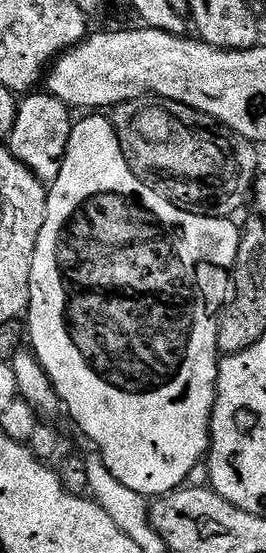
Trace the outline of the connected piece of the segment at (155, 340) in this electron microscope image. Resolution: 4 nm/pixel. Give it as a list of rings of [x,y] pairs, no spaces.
[[[83,115],[83,117],[74,122],[69,135],[69,143],[65,151],[65,159],[61,163],[61,171],[57,175],[55,181],[50,182],[47,189],[47,210],[45,211],[45,223],[41,227],[41,231],[37,235],[37,247],[33,251],[33,263],[31,264],[31,274],[29,275],[29,303],[27,304],[27,312],[25,314],[25,322],[27,321],[27,329],[31,332],[30,348],[35,354],[35,358],[41,363],[41,367],[49,375],[51,386],[55,389],[55,394],[59,396],[60,402],[65,406],[65,413],[75,420],[75,425],[92,441],[94,448],[97,450],[99,460],[105,463],[105,467],[109,467],[111,474],[121,483],[125,483],[125,487],[129,487],[129,491],[137,491],[142,497],[148,499],[158,499],[166,497],[168,493],[174,493],[176,489],[183,486],[185,477],[189,475],[193,467],[196,467],[206,458],[211,448],[211,412],[215,406],[215,381],[219,378],[219,362],[221,354],[219,344],[217,343],[217,331],[219,330],[219,315],[223,312],[223,306],[227,304],[229,296],[229,286],[231,284],[230,270],[235,268],[235,260],[237,259],[237,251],[239,250],[239,234],[240,226],[234,225],[227,217],[202,217],[203,213],[192,211],[187,207],[180,207],[173,201],[166,201],[159,194],[158,188],[152,187],[148,182],[137,179],[135,172],[129,167],[129,163],[125,159],[125,155],[121,151],[121,143],[119,136],[115,133],[115,126],[110,120],[103,115]]]

